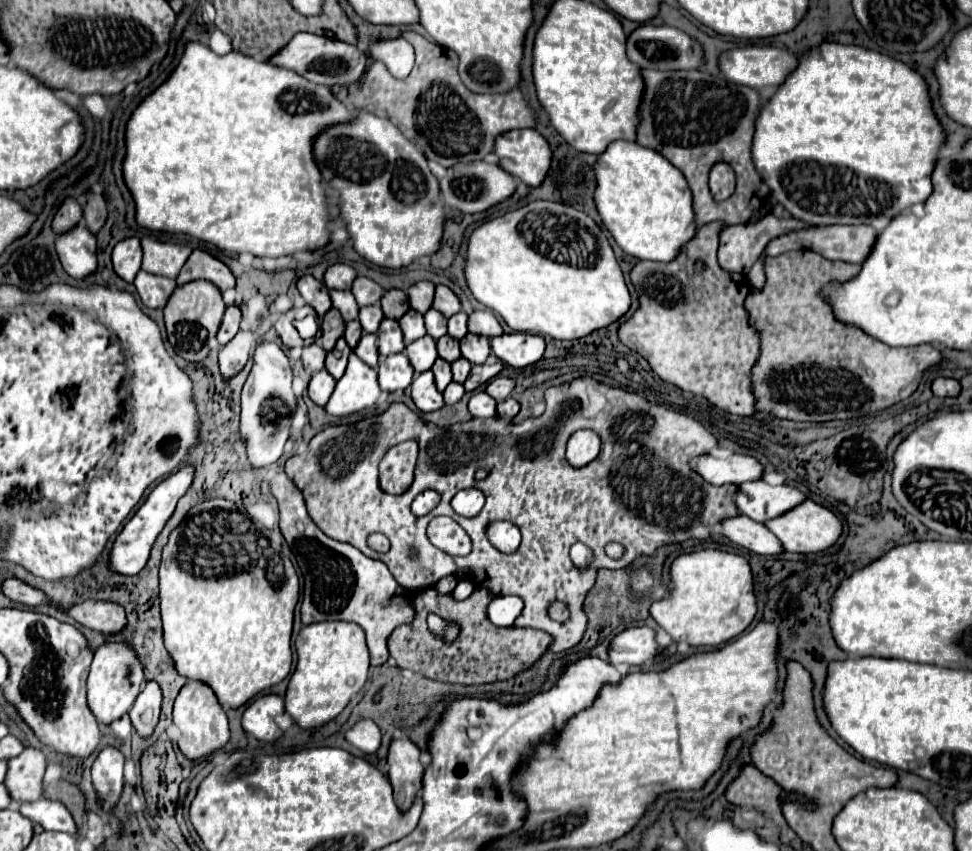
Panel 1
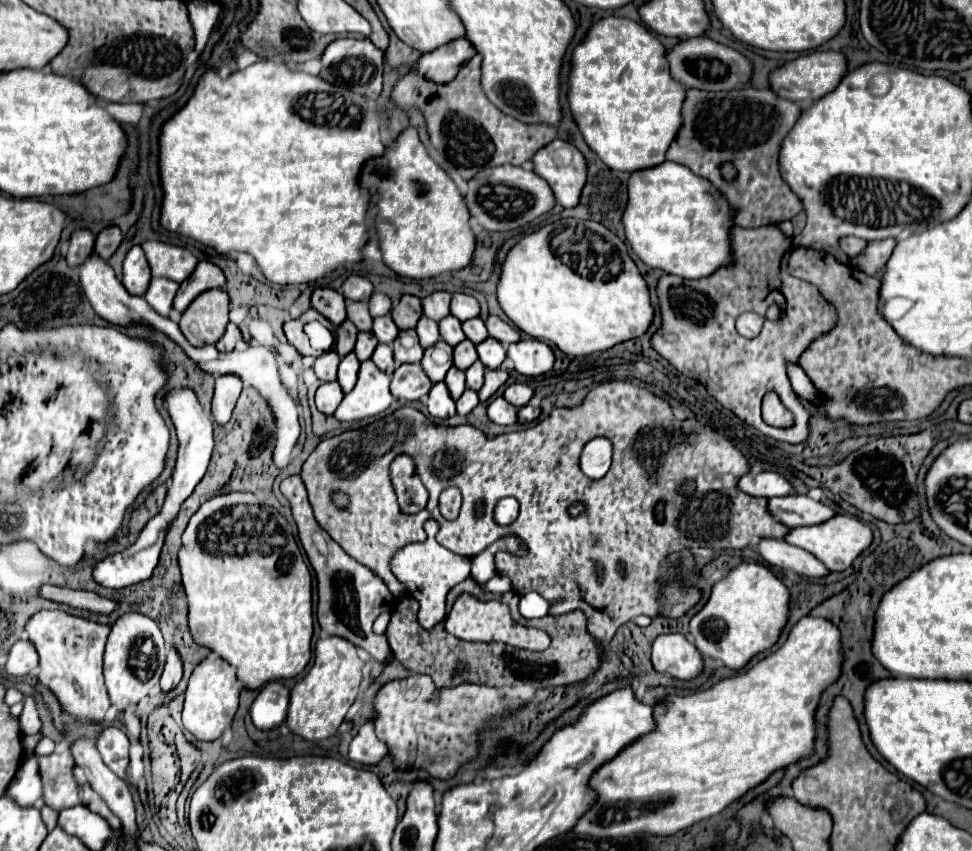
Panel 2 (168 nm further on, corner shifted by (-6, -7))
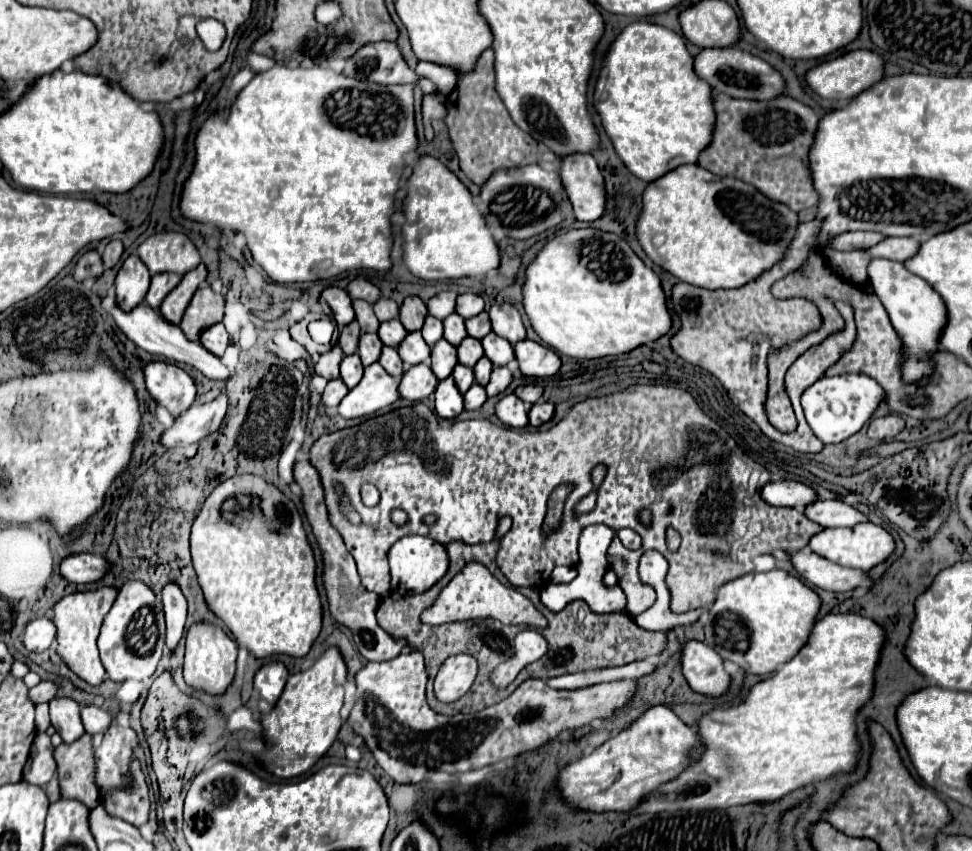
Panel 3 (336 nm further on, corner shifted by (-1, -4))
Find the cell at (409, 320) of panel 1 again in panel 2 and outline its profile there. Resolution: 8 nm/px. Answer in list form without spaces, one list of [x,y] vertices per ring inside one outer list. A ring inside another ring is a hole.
[[[421,318],[415,326],[415,332],[419,336],[419,342],[423,348],[429,348],[433,346],[437,340],[439,340],[439,330],[437,330],[437,322],[435,320],[429,320],[429,318]]]

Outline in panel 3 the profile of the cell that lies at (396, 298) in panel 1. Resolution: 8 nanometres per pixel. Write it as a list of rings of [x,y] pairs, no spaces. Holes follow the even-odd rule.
[[[406,297],[404,305],[400,307],[400,321],[410,333],[422,329],[426,315],[428,315],[428,307],[418,297]]]

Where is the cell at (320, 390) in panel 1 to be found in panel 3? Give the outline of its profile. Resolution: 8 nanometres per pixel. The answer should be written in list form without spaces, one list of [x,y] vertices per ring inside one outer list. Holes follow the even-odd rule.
[[[332,379],[328,385],[326,385],[326,389],[324,389],[324,393],[322,393],[322,403],[330,409],[330,411],[334,411],[338,405],[340,405],[340,401],[348,395],[348,387],[340,381],[340,379]]]

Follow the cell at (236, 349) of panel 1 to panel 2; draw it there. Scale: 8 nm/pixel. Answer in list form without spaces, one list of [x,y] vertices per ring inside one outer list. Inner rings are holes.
[[[219,374],[213,396],[213,420],[225,424],[231,418],[235,402],[243,390],[243,380],[237,374]]]

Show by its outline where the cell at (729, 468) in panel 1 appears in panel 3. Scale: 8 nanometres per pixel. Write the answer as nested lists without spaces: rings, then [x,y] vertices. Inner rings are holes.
[[[772,481],[770,485],[762,487],[762,499],[774,507],[806,509],[806,505],[818,501],[818,493],[798,481]]]

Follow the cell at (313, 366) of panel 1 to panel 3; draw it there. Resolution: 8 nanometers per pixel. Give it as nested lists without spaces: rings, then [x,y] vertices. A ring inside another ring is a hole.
[[[334,345],[328,353],[320,355],[318,363],[316,363],[316,373],[326,377],[326,379],[338,379],[340,377],[340,361],[344,359],[344,353],[340,349],[340,345]]]

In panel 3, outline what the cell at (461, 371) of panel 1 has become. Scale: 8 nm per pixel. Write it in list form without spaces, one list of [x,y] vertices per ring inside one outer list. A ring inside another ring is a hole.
[[[482,357],[482,359],[478,361],[478,365],[474,367],[474,373],[476,373],[476,383],[488,385],[490,373],[492,373],[492,361],[490,361],[488,357]]]

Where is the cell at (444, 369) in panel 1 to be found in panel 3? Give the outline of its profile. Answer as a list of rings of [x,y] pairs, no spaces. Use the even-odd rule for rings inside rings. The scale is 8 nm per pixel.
[[[456,365],[452,377],[456,379],[456,385],[462,393],[466,393],[470,389],[470,385],[474,383],[474,369],[470,367],[464,367],[464,365]]]

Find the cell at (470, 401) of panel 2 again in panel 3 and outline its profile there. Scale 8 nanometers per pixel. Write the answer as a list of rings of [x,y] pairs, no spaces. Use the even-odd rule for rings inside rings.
[[[474,383],[474,385],[468,389],[468,393],[464,395],[464,405],[466,405],[466,409],[470,409],[470,411],[472,411],[472,409],[480,409],[486,399],[488,399],[486,389],[484,389],[482,385]]]

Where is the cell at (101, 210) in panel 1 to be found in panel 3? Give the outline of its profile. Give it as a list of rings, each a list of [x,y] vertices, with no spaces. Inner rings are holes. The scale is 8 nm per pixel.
[[[110,241],[110,243],[106,245],[106,249],[104,249],[104,255],[102,255],[104,267],[106,267],[106,269],[112,269],[112,267],[120,261],[122,253],[124,253],[122,243],[120,243],[120,241]]]

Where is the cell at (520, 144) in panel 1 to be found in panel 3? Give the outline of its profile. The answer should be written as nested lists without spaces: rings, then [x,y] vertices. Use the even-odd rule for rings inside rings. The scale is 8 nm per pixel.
[[[570,155],[562,159],[560,175],[578,221],[592,223],[606,211],[604,177],[590,155]]]

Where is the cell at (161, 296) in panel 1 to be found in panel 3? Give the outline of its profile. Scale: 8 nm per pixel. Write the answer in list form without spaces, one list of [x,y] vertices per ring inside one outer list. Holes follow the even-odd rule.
[[[160,273],[160,275],[154,275],[152,277],[152,283],[150,283],[150,291],[146,295],[146,303],[152,309],[158,309],[160,303],[164,301],[164,297],[178,285],[178,281],[180,281],[180,275],[176,275],[176,273]]]

